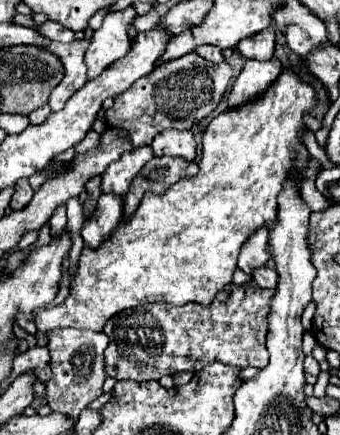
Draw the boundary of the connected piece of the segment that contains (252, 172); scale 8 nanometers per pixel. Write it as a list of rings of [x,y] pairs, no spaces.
[[[282,70],[282,76],[268,88],[266,96],[260,96],[258,102],[252,102],[252,104],[244,104],[242,108],[234,108],[234,110],[226,110],[224,114],[216,116],[204,136],[202,136],[202,156],[200,156],[200,162],[198,162],[198,174],[196,176],[190,176],[190,178],[182,178],[178,180],[172,188],[168,188],[166,194],[158,196],[158,194],[150,194],[146,192],[140,200],[140,206],[136,208],[136,212],[130,216],[130,220],[124,220],[120,222],[112,234],[98,246],[98,248],[88,248],[84,246],[82,254],[80,254],[80,260],[78,260],[78,268],[76,268],[76,274],[70,282],[70,294],[68,298],[60,304],[60,306],[54,306],[50,310],[38,310],[34,314],[34,324],[40,332],[46,332],[46,320],[48,320],[48,328],[50,330],[58,330],[58,328],[88,328],[88,330],[96,330],[100,332],[106,324],[108,318],[112,318],[114,314],[126,310],[126,308],[134,308],[134,306],[140,306],[140,304],[148,304],[148,302],[168,302],[168,304],[186,304],[186,302],[198,302],[198,304],[210,304],[210,300],[226,286],[232,282],[232,274],[236,270],[236,258],[238,258],[238,252],[242,248],[242,244],[246,242],[246,236],[250,236],[250,232],[254,232],[254,228],[258,228],[258,224],[268,224],[270,228],[274,226],[274,220],[276,220],[276,196],[280,194],[282,190],[282,182],[288,178],[288,170],[294,168],[298,172],[304,172],[308,160],[310,160],[310,154],[302,142],[302,128],[304,128],[304,122],[302,122],[302,116],[304,114],[310,114],[310,110],[314,108],[316,104],[316,96],[314,96],[314,88],[304,84],[292,70]]]

